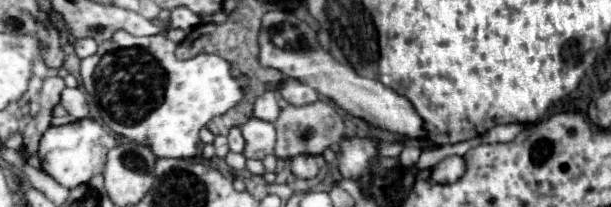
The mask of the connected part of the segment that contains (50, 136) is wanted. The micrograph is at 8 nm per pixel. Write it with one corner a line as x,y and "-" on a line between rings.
86,117
68,125
50,127
40,139
38,157
42,161
44,173
54,177
60,185
74,189
76,185
82,185
84,181
90,181
94,175
100,175
104,171
106,155
116,145
118,143
112,133
108,133
98,121

